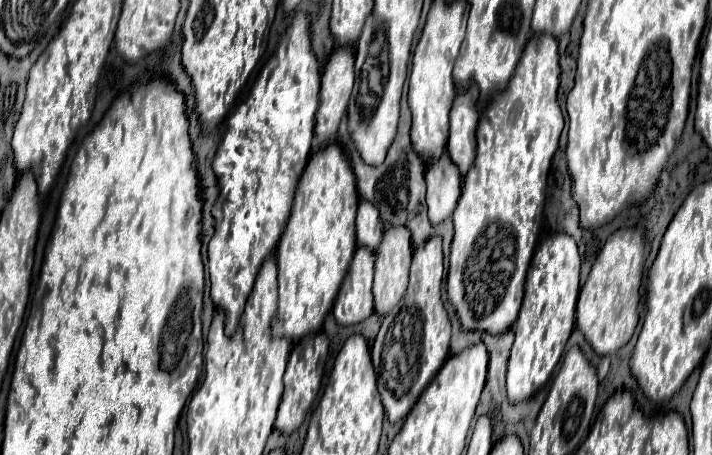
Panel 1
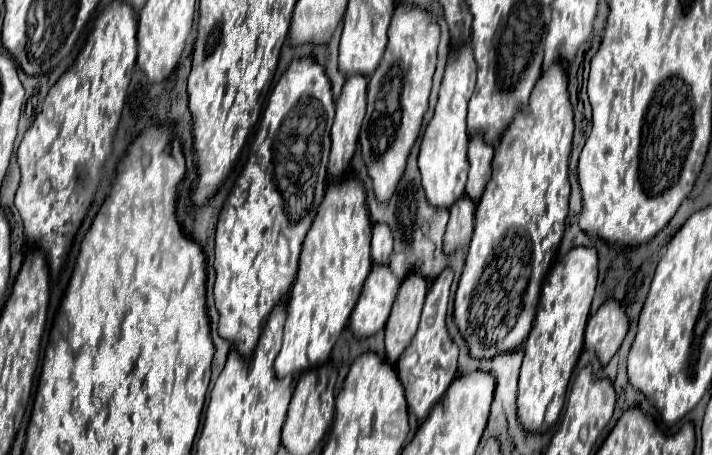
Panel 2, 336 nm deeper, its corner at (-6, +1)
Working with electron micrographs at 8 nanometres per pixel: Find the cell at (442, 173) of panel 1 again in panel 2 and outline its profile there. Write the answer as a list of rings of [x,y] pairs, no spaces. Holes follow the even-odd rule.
[[[464,196],[450,208],[450,220],[444,236],[444,254],[454,254],[460,248],[468,248],[474,232],[476,204]]]

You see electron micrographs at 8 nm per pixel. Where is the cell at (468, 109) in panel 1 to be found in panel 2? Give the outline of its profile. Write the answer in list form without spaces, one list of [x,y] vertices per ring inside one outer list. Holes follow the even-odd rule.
[[[470,138],[470,148],[468,148],[470,174],[468,174],[468,184],[466,184],[466,196],[470,196],[476,204],[482,198],[482,192],[490,180],[492,156],[494,156],[492,146],[482,142],[482,138]]]

